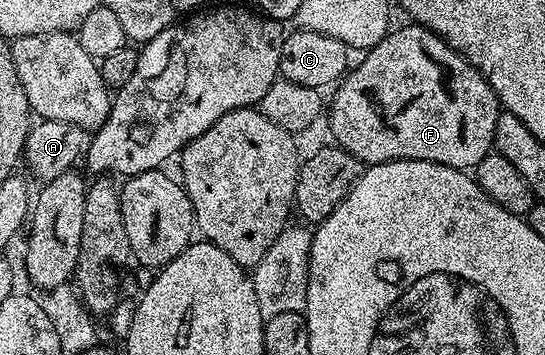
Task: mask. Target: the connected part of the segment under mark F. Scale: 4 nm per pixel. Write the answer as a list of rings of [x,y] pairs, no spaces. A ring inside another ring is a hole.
[[[406,24],[410,25],[387,32],[385,39],[369,49],[363,56],[366,58],[342,78],[334,102],[328,105],[330,133],[338,140],[337,148],[348,151],[366,167],[385,161],[427,161],[463,171],[473,170],[494,149],[500,112],[498,96],[482,72],[444,38],[420,24]]]

